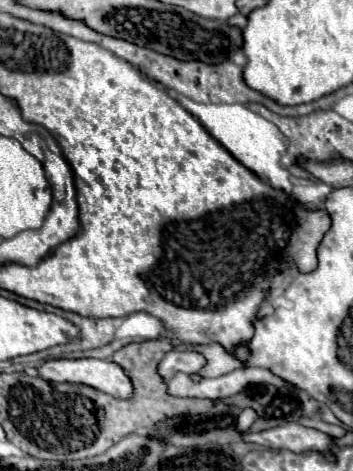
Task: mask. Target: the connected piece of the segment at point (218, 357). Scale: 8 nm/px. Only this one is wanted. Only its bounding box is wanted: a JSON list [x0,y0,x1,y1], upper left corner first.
[192,343,240,377]

